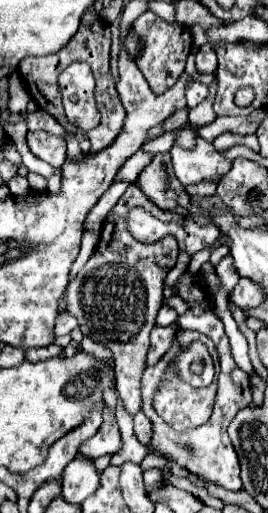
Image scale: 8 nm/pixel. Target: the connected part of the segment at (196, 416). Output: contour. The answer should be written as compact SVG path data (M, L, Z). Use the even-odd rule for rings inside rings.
M168 368L160 392L154 396L154 408L172 430L186 432L188 428L198 428L208 420L217 389L217 379L209 387L194 388L176 378L172 368Z

